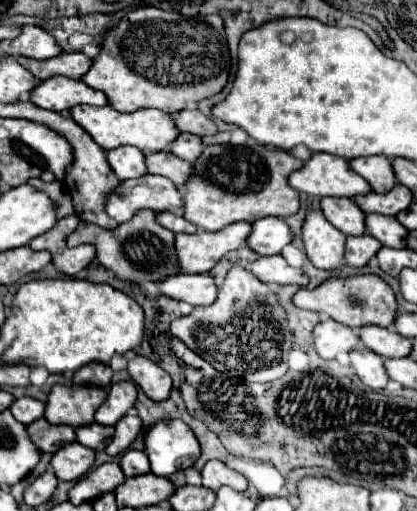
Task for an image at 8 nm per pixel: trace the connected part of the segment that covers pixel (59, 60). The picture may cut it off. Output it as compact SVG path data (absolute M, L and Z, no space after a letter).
M62 53L58 57L44 59L44 61L18 57L16 61L24 69L30 69L30 73L34 73L34 77L38 77L40 81L46 81L56 75L64 75L68 79L82 79L92 65L92 59L86 57L84 53Z

